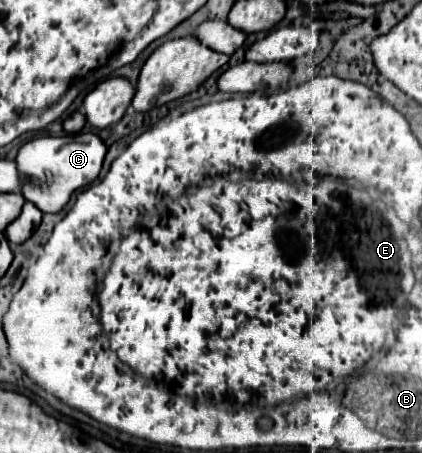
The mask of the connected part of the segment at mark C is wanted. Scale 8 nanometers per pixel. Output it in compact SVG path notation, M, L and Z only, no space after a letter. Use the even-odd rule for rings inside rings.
M76 133L66 137L38 137L28 141L18 151L18 167L42 181L42 189L22 189L24 197L38 205L42 213L58 213L72 197L74 191L96 181L106 155L106 145L94 133Z

